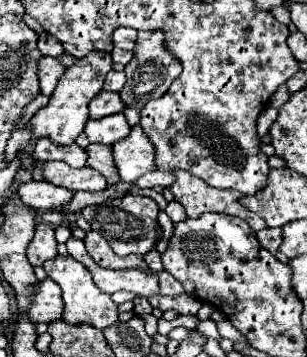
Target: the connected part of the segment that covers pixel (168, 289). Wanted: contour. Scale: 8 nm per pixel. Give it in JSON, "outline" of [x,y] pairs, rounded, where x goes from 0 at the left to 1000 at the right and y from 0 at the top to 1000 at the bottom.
{"outline":[[[544,756],[518,762],[518,807],[524,807],[518,824],[531,824],[531,829],[590,829],[590,824],[603,824],[596,801]]]}

